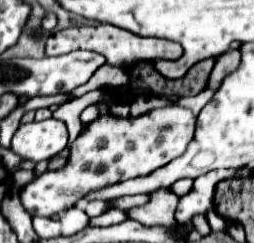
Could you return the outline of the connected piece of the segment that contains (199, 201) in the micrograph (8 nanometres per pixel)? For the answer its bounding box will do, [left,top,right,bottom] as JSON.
[176,170,238,224]

